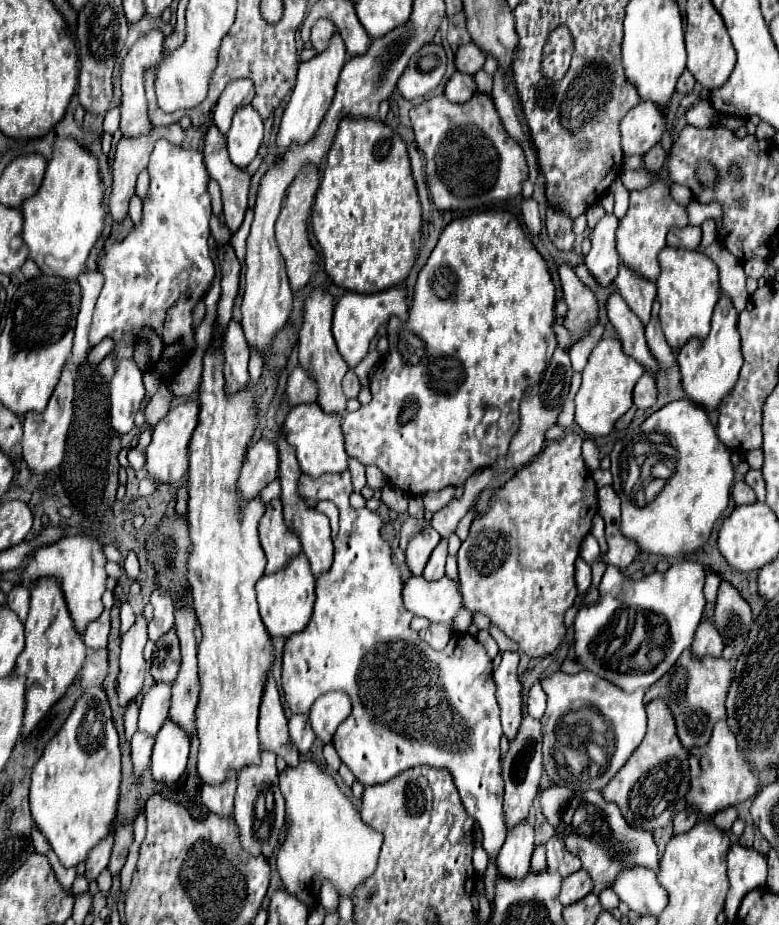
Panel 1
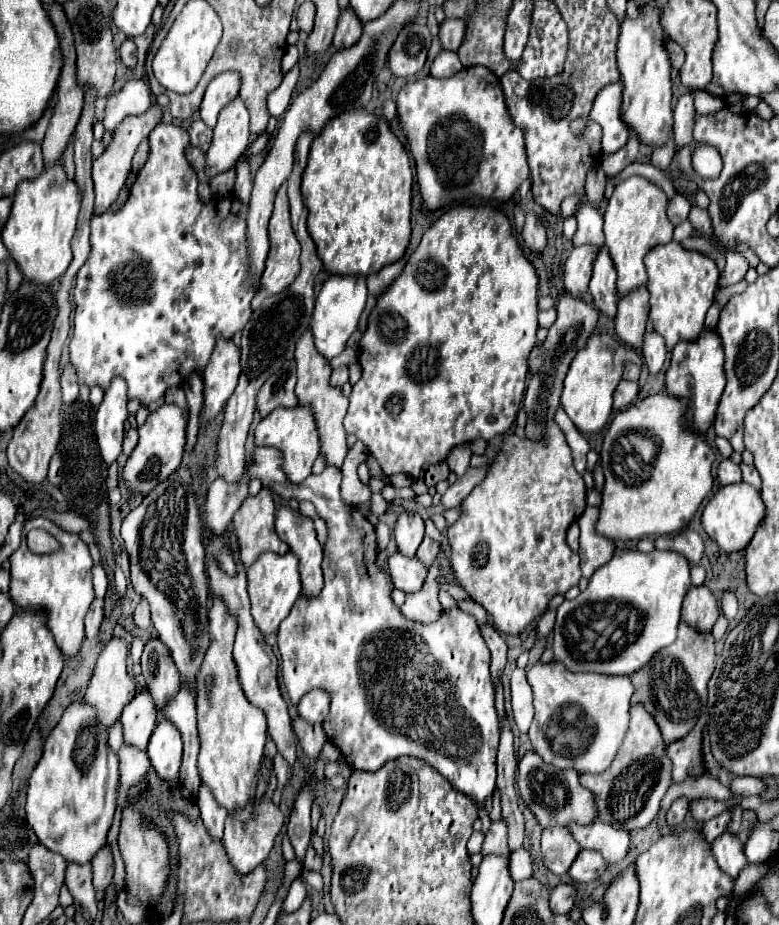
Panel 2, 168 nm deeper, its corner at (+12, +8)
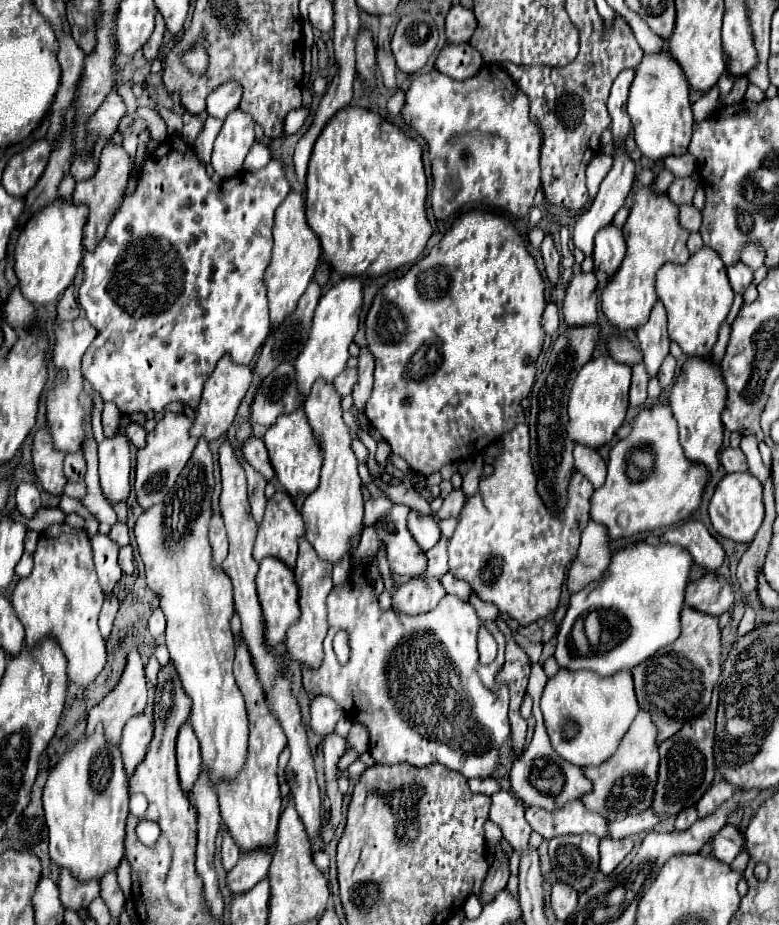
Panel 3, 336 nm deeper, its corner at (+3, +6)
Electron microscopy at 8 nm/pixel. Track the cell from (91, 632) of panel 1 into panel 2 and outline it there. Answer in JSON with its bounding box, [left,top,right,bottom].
[85,600,103,640]

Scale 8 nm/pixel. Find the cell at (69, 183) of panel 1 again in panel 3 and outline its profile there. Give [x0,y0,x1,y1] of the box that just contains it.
[14,200,86,306]

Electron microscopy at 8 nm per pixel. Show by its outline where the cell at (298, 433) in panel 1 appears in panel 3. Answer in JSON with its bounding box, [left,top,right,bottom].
[264,408,322,498]

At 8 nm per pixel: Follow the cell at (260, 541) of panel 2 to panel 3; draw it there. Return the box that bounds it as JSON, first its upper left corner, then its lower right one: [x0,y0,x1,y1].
[254,490,304,568]

